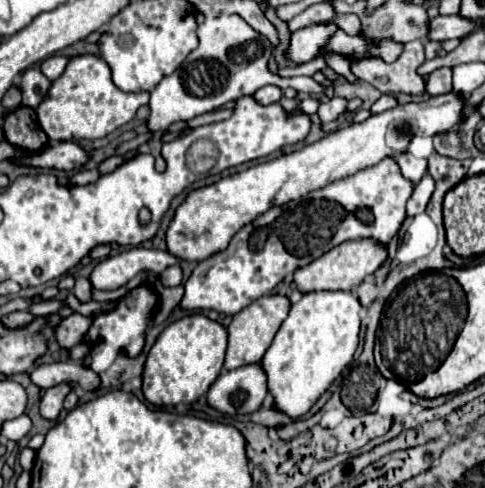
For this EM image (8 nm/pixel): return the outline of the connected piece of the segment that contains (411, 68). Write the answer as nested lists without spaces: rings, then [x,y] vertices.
[[[413,40],[405,44],[403,56],[399,56],[395,64],[387,64],[383,60],[355,60],[351,62],[351,70],[357,78],[373,84],[385,94],[405,92],[421,96],[425,94],[425,80],[417,74],[417,68],[423,62],[423,40]]]

